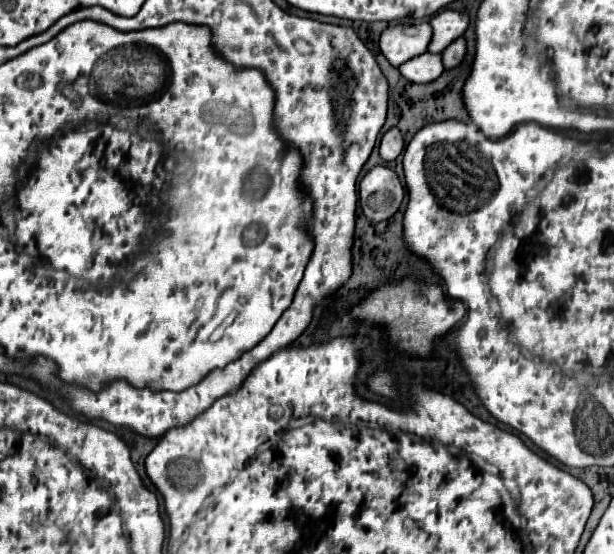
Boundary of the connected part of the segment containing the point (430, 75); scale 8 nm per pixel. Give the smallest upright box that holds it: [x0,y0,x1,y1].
[399,52,443,84]

